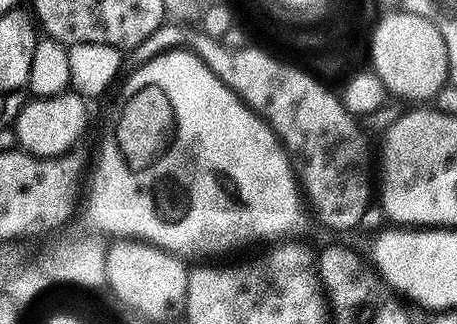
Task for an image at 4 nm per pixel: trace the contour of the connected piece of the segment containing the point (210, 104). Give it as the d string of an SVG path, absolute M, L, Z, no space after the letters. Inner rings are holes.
M187 48L166 50L148 62L139 63L135 69L128 79L125 77L119 83L120 103L108 110L108 119L105 120L104 131L100 134L100 147L96 150L96 163L90 166L90 173L86 178L86 201L82 206L82 214L84 210L94 229L101 230L109 238L116 240L148 242L182 260L190 258L192 260L189 261L194 262L240 250L258 243L262 238L274 240L299 228L302 194L293 161L283 143L260 115L249 109L233 90L226 88L226 84L222 84L222 80L218 80L218 76L214 76L214 72L206 68L206 64L202 64L200 57Z

